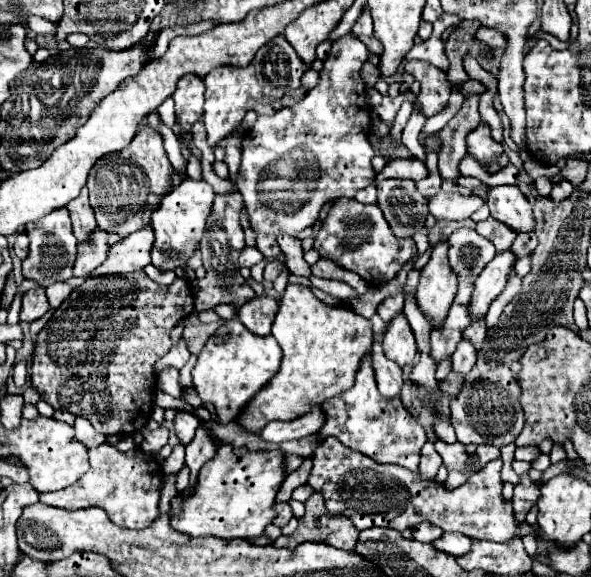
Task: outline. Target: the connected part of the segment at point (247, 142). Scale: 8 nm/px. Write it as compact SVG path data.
M347 34L335 40L327 60L323 62L323 70L319 72L319 84L295 104L295 110L281 108L273 116L259 116L253 130L245 134L237 188L243 194L247 218L255 234L297 236L307 226L315 224L325 202L337 200L341 196L353 198L359 188L373 184L375 170L371 166L371 158L375 154L367 142L367 134L371 130L371 106L365 102L365 84L359 74L367 58L369 50L355 34Z

